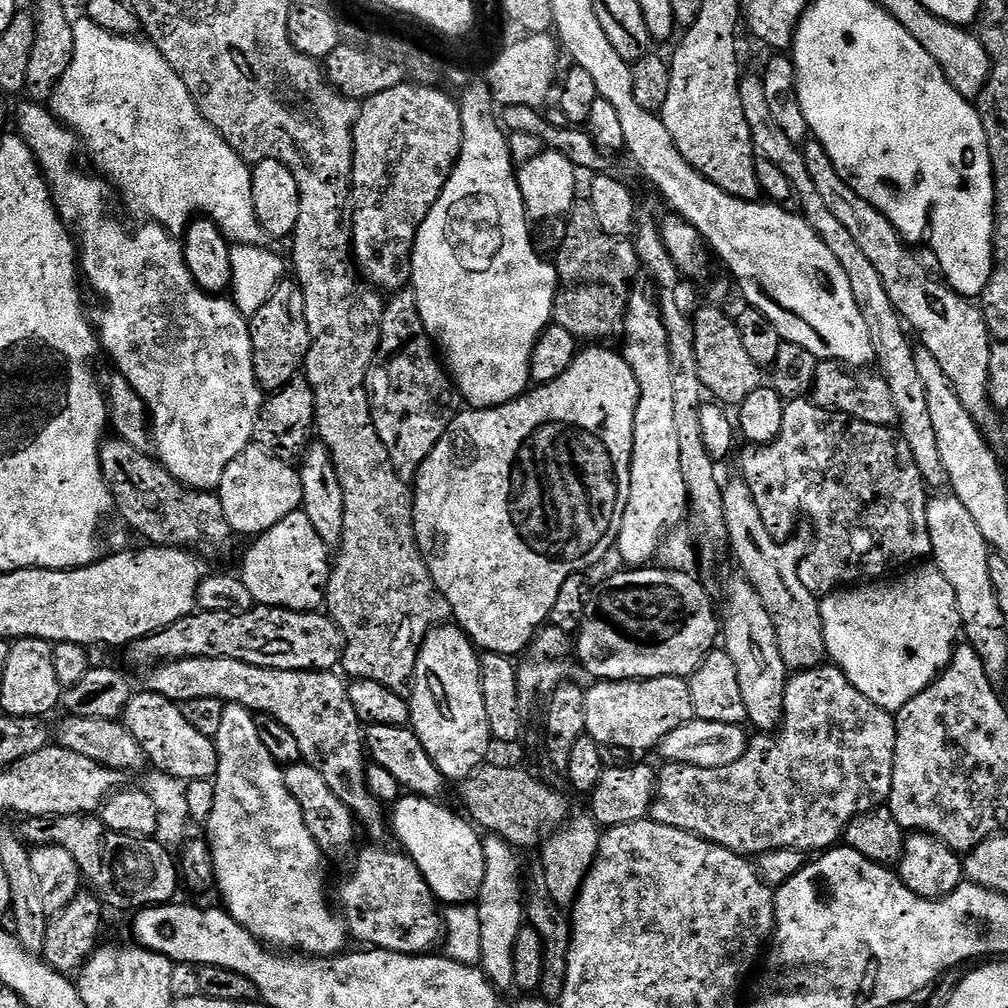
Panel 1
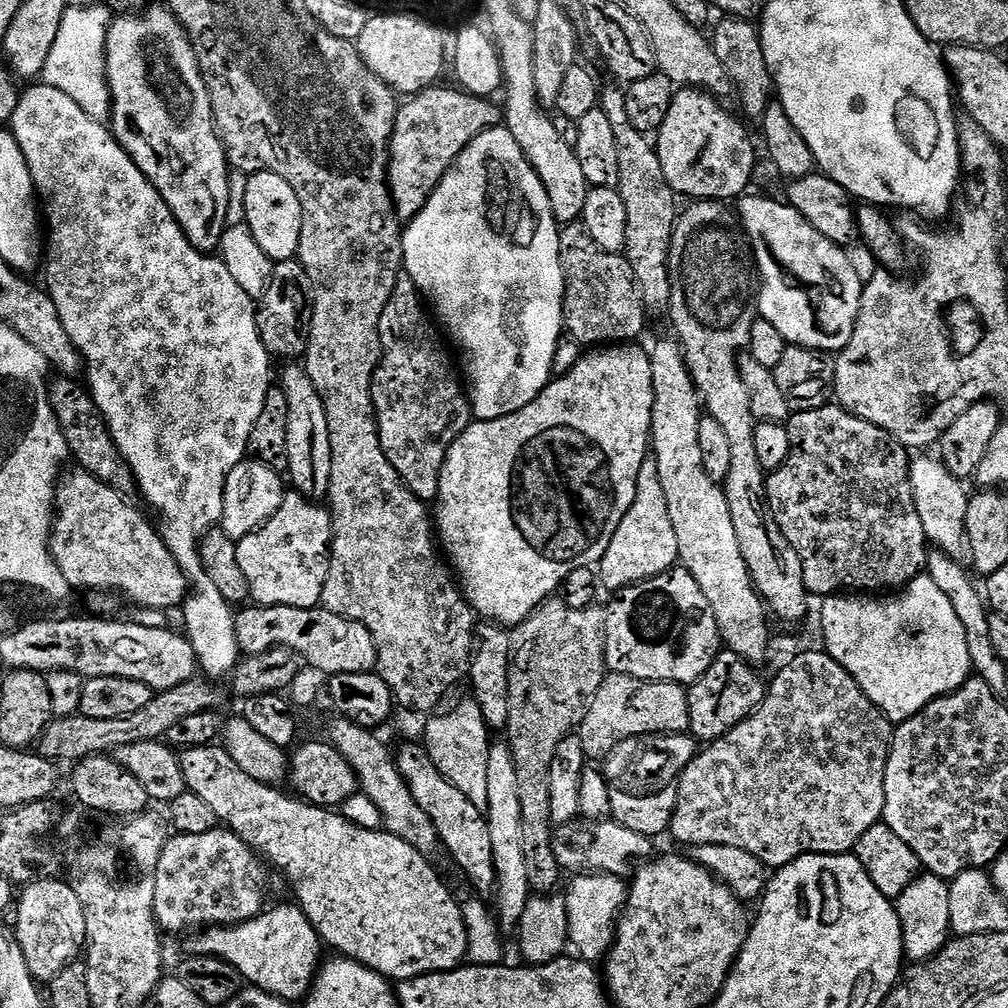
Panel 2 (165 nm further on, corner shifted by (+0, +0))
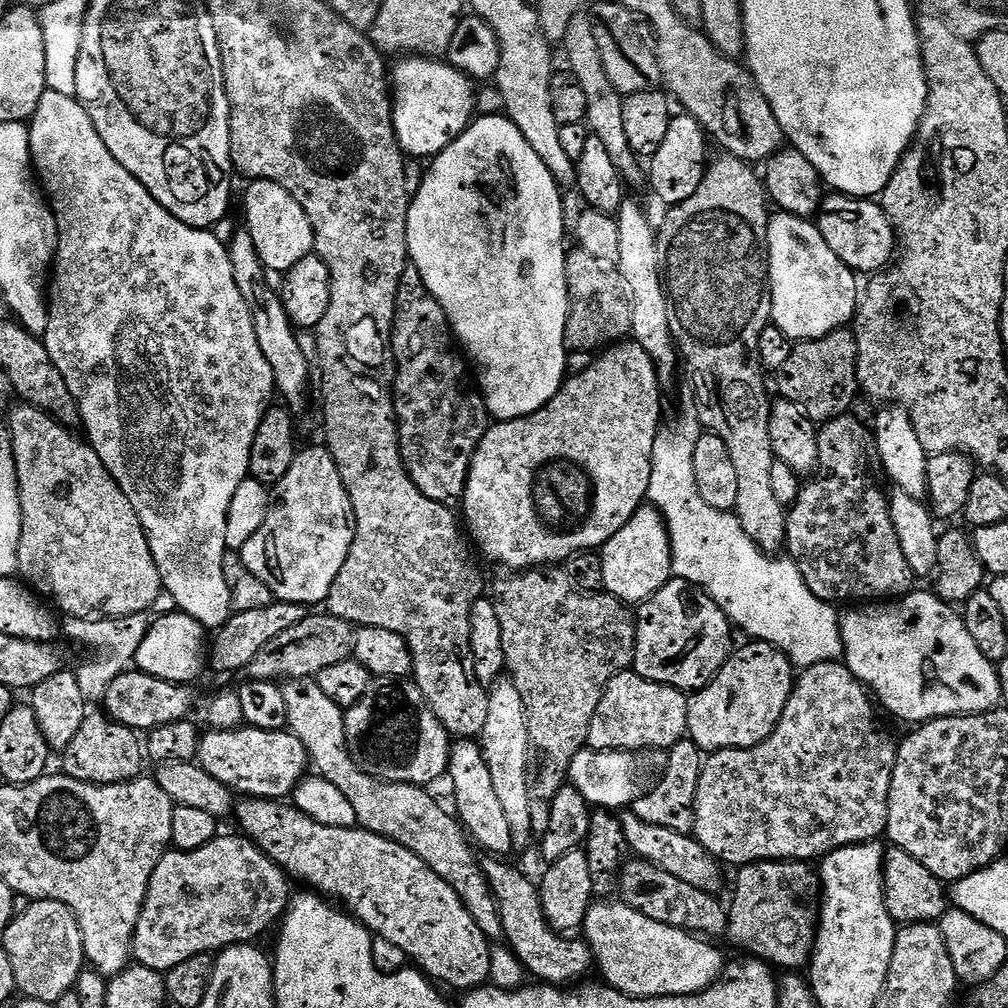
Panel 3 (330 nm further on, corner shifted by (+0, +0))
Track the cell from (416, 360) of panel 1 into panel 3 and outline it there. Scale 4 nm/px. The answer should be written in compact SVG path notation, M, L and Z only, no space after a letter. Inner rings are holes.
M411 266L405 268L398 282L396 313L392 323L392 357L396 359L396 429L400 435L400 457L404 469L410 474L414 486L426 494L426 498L445 504L447 508L459 509L464 499L470 462L488 432L490 417L484 397L470 379L469 365L452 334L452 327L448 325L442 306L438 306L430 290L426 290L422 274L418 274L418 270Z

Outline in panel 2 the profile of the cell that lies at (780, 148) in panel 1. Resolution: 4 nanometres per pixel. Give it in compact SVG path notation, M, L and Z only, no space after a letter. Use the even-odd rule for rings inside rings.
M724 18L724 21L714 28L710 32L710 43L718 54L718 62L722 62L729 81L734 85L734 96L736 92L741 110L750 119L759 121L774 100L772 75L770 66L766 66L766 54L762 54L759 27L751 20Z

